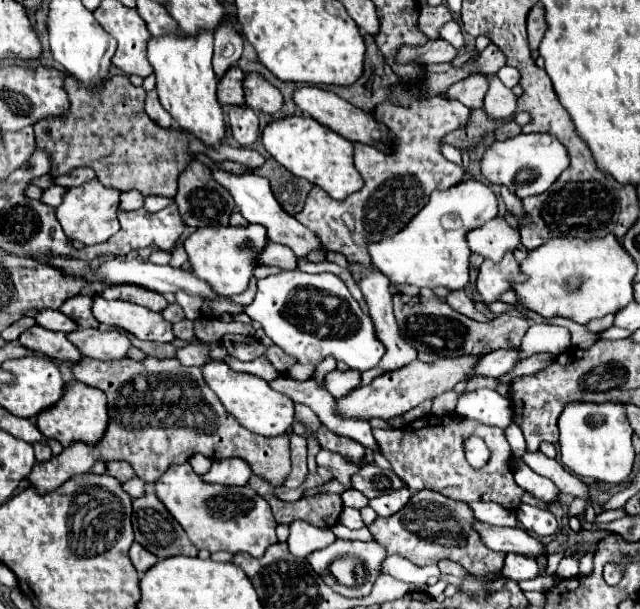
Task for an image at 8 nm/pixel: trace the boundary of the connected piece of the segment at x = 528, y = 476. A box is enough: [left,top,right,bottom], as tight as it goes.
[514,462,560,504]

